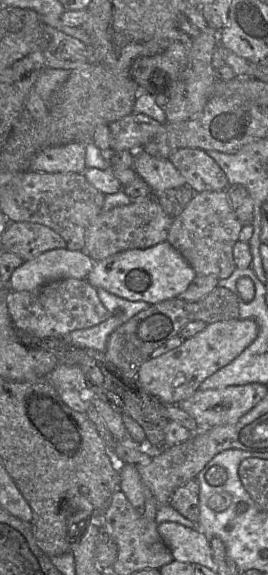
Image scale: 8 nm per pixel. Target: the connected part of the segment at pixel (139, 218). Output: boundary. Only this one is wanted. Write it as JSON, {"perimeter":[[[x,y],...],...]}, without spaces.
{"perimeter":[[[155,197],[132,200],[125,206],[101,212],[85,233],[83,253],[94,261],[104,260],[117,253],[132,249],[147,249],[167,240],[173,218],[161,207]]]}

